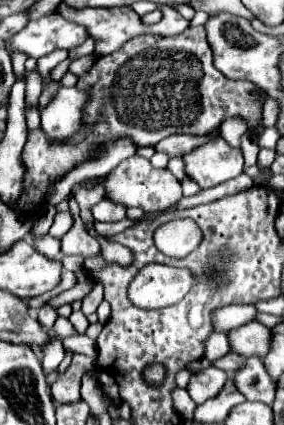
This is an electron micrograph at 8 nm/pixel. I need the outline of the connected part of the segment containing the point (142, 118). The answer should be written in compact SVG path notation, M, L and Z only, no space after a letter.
M189 26L185 32L169 38L155 36L155 34L131 38L117 52L97 58L97 62L93 64L87 76L93 90L91 106L89 106L93 108L93 114L85 116L87 126L65 144L49 142L43 130L35 130L27 136L27 146L23 148L23 162L27 168L25 192L23 192L23 202L19 202L19 212L23 214L35 214L41 206L45 206L47 186L53 180L65 176L73 166L87 160L91 156L93 146L103 144L107 140L131 138L137 146L147 146L147 144L157 144L161 138L167 138L171 134L209 134L215 132L219 124L229 116L243 116L247 118L251 130L257 132L263 130L259 126L261 104L253 96L253 90L257 88L247 80L229 80L215 68L203 26L195 26L195 28Z

